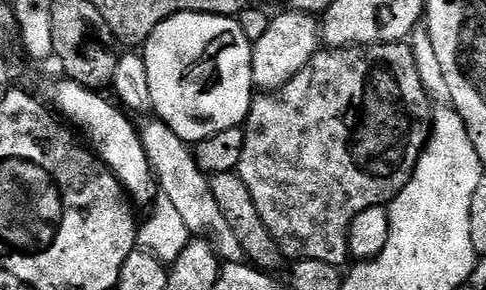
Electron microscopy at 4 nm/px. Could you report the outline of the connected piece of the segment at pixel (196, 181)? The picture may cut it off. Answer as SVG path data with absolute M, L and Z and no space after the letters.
M158 120L140 125L138 131L141 144L145 148L145 156L155 173L158 189L177 208L181 220L185 220L185 228L189 228L192 235L202 236L210 242L224 263L244 261L241 244L237 244L237 236L233 236L225 216L221 216L221 208L217 208L211 179L197 164L194 149L188 142L181 140L181 136L173 132L173 128Z

